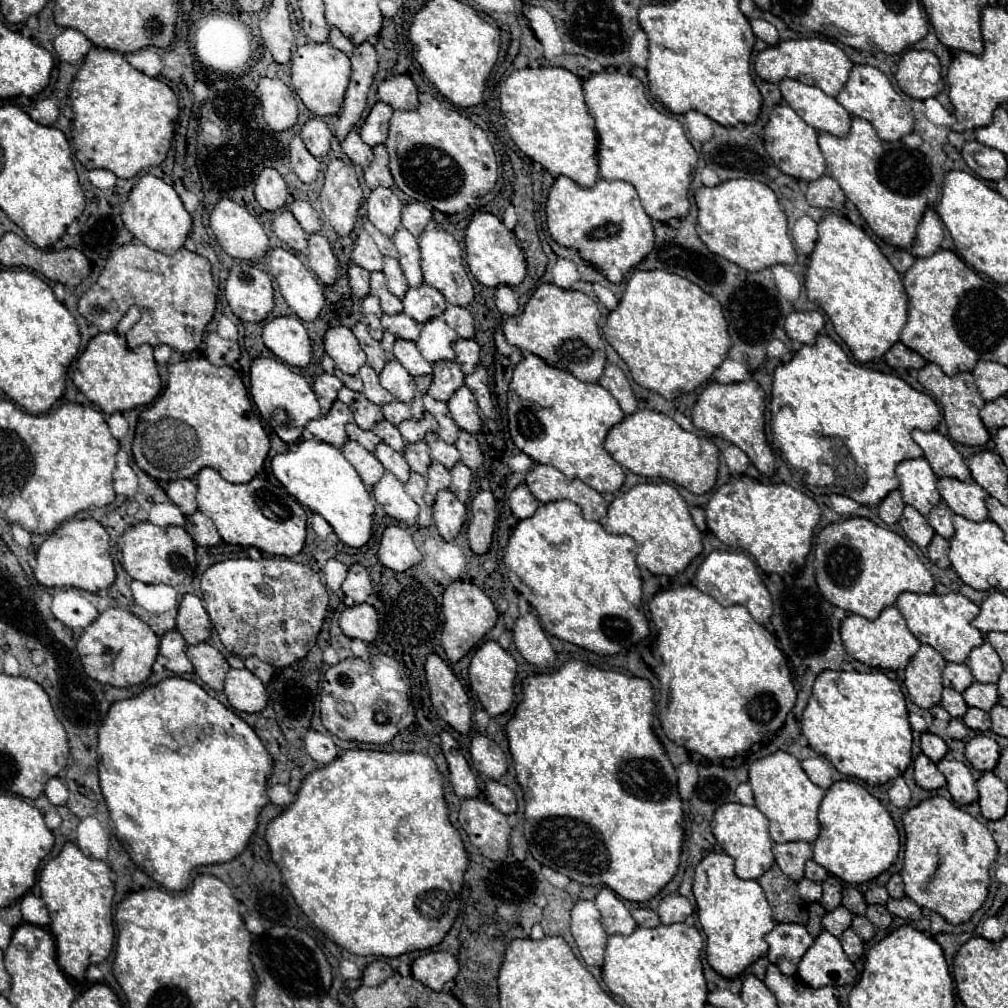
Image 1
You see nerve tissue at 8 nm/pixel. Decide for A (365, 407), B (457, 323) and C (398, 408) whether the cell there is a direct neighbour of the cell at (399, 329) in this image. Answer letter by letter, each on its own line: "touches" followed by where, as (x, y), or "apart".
A: apart
B: apart
C: apart

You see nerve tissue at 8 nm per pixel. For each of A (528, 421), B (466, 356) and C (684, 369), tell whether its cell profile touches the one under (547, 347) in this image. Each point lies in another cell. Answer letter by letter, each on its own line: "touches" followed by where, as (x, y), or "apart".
A: touches (559, 367)
B: apart
C: touches (601, 332)

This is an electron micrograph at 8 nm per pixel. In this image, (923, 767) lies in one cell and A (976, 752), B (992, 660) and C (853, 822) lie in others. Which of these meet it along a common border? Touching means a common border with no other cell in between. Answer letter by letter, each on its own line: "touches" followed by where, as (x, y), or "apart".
A: apart
B: apart
C: apart

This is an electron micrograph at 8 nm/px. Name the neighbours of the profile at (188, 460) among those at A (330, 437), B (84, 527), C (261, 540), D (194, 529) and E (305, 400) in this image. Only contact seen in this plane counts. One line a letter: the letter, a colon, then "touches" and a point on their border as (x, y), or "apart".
A: apart
B: apart
C: touches (224, 477)
D: apart
E: touches (255, 407)

